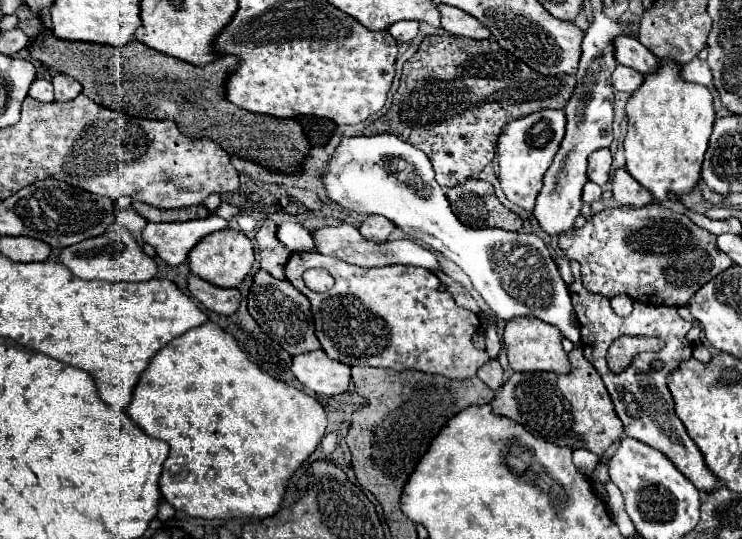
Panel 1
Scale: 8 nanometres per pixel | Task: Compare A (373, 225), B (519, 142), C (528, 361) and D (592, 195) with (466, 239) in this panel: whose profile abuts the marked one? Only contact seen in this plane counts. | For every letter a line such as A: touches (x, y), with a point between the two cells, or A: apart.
A: touches (383, 216)
B: apart
C: touches (541, 321)
D: apart

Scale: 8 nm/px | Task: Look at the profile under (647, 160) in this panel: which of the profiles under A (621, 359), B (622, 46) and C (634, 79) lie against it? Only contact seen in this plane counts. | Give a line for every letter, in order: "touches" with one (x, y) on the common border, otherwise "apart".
A: apart
B: touches (654, 71)
C: touches (639, 86)

